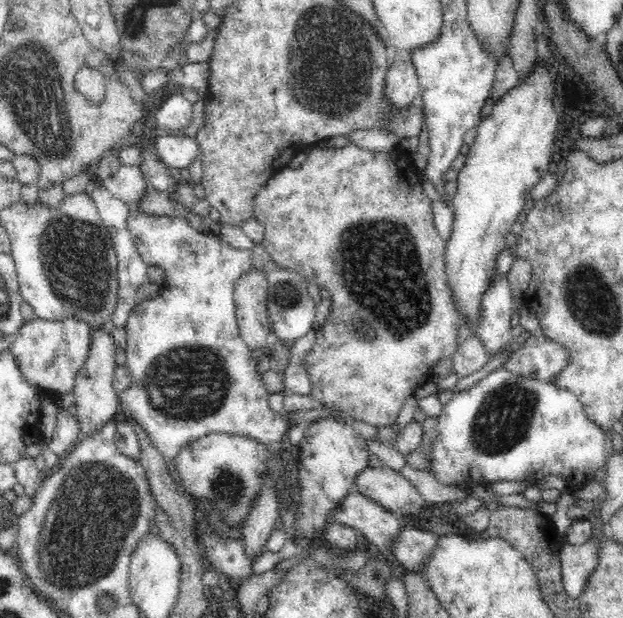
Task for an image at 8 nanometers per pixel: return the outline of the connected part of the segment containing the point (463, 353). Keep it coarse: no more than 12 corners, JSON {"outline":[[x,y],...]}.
{"outline":[[476,333],[451,359],[461,379],[481,370],[489,356]]}

